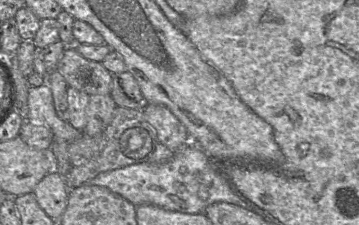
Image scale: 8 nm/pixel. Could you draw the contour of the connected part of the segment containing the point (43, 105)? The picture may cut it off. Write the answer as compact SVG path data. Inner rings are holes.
M47 85L30 87L28 92L28 107L29 115L27 122L49 128L53 133L53 139L60 137L73 142L80 138L78 130L57 115L52 92Z

